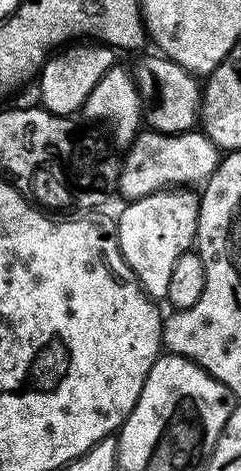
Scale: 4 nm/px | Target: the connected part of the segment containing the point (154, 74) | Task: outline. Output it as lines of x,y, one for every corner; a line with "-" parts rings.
160,54
145,56
137,64
135,83
142,94
143,120
154,132
188,132
198,123
202,89
198,77

